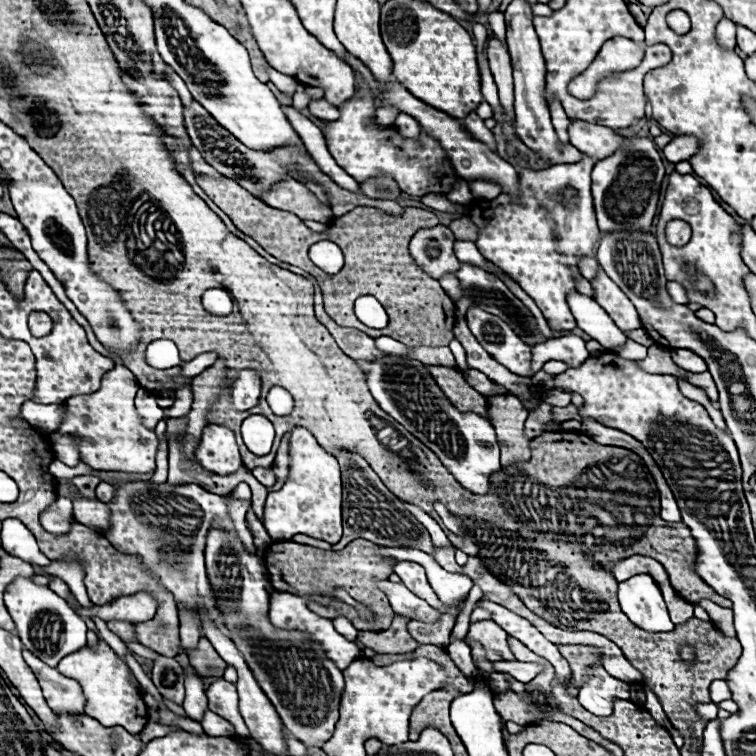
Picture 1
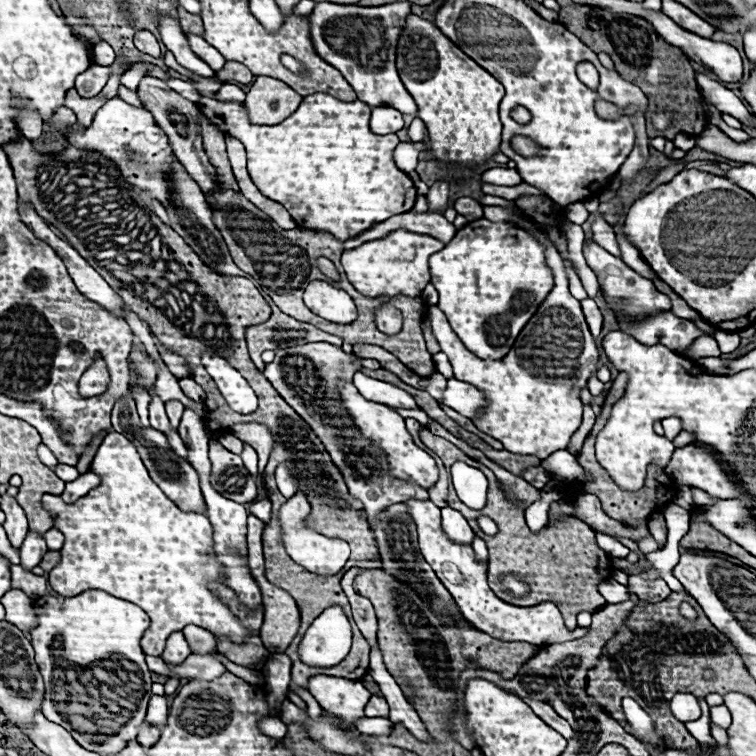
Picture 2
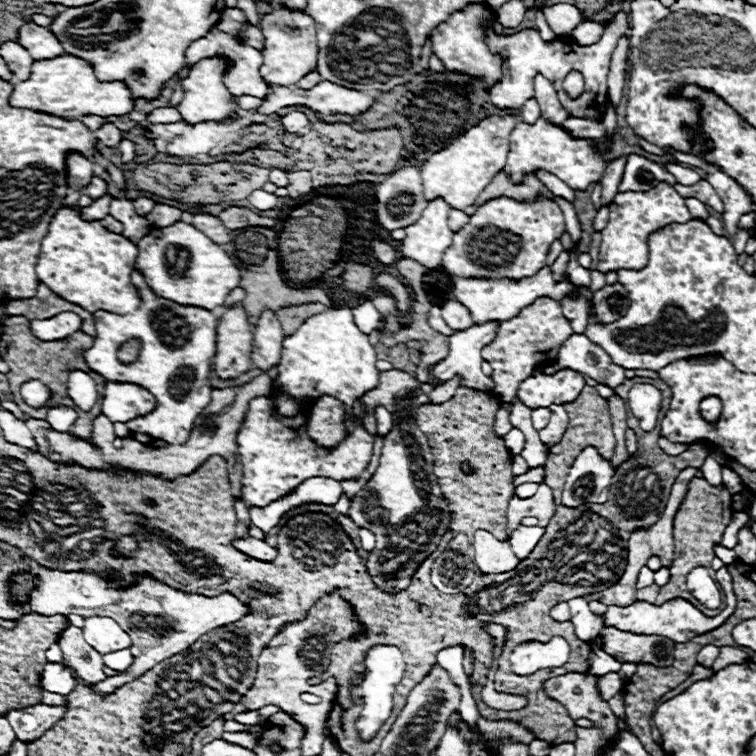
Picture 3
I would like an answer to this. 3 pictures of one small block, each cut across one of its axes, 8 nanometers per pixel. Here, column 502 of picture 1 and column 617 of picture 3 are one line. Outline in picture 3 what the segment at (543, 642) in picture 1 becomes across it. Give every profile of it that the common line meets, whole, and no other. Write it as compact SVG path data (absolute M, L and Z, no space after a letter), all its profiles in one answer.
M720 568L716 572L716 580L720 580L720 588L724 590L724 602L726 602L726 608L714 616L714 618L708 618L704 616L698 608L694 608L690 602L682 600L682 598L674 598L670 602L664 602L662 606L654 606L654 604L646 604L646 602L634 602L632 606L626 606L626 608L618 608L618 606L608 606L608 610L604 612L604 626L614 626L618 630L624 630L624 632L632 632L632 634L656 634L656 636L666 636L670 638L672 642L688 642L700 634L706 634L710 630L716 630L718 626L722 626L728 616L734 612L736 608L736 596L732 592L732 576L726 568Z

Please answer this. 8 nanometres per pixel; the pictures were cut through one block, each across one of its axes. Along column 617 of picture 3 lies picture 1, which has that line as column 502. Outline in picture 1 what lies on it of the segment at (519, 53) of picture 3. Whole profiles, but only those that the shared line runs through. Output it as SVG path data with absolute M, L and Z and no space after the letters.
M490 12L488 22L490 22L490 30L492 30L492 34L494 34L498 40L504 42L504 40L506 40L506 38L504 38L504 32L506 32L504 14L502 14L502 12Z

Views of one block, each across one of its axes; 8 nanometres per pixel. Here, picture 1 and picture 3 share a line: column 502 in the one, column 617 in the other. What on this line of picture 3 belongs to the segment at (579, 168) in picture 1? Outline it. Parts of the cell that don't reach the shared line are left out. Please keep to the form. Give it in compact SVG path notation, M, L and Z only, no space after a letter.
M660 182L648 192L618 192L610 206L610 220L602 234L602 246L598 254L598 270L608 274L616 270L642 270L648 264L648 236L672 222L684 224L692 220L684 198L666 182Z

